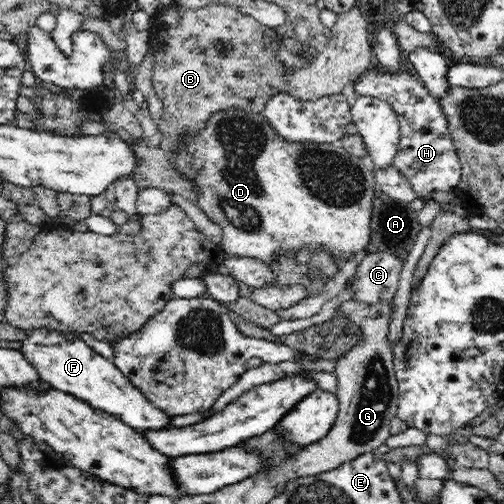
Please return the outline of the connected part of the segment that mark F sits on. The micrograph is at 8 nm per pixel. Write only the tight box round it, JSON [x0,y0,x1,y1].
[21,330,172,431]

